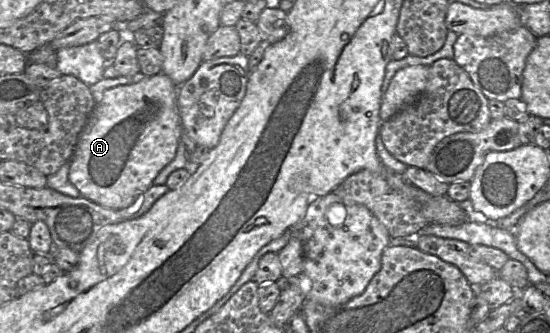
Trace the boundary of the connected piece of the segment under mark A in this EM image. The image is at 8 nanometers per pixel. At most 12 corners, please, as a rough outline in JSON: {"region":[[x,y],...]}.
{"region":[[165,74],[104,92],[69,181],[109,209],[139,200],[183,127]]}

